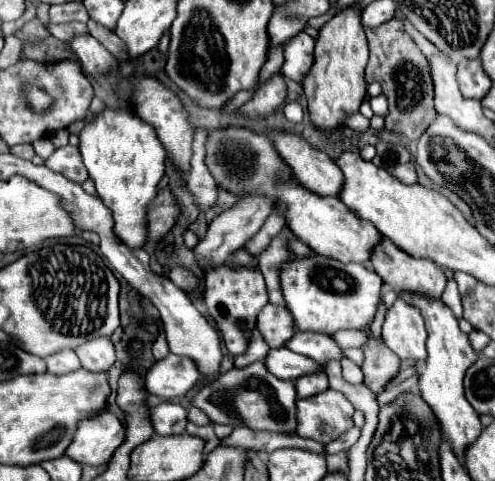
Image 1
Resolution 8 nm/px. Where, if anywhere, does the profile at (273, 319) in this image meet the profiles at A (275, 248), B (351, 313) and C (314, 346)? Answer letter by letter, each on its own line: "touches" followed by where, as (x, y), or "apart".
A: touches (276, 304)
B: touches (292, 316)
C: touches (290, 337)

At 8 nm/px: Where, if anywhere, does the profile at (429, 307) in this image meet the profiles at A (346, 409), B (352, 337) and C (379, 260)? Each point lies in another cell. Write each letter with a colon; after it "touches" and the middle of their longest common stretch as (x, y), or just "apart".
A: apart
B: apart
C: touches (420, 292)

